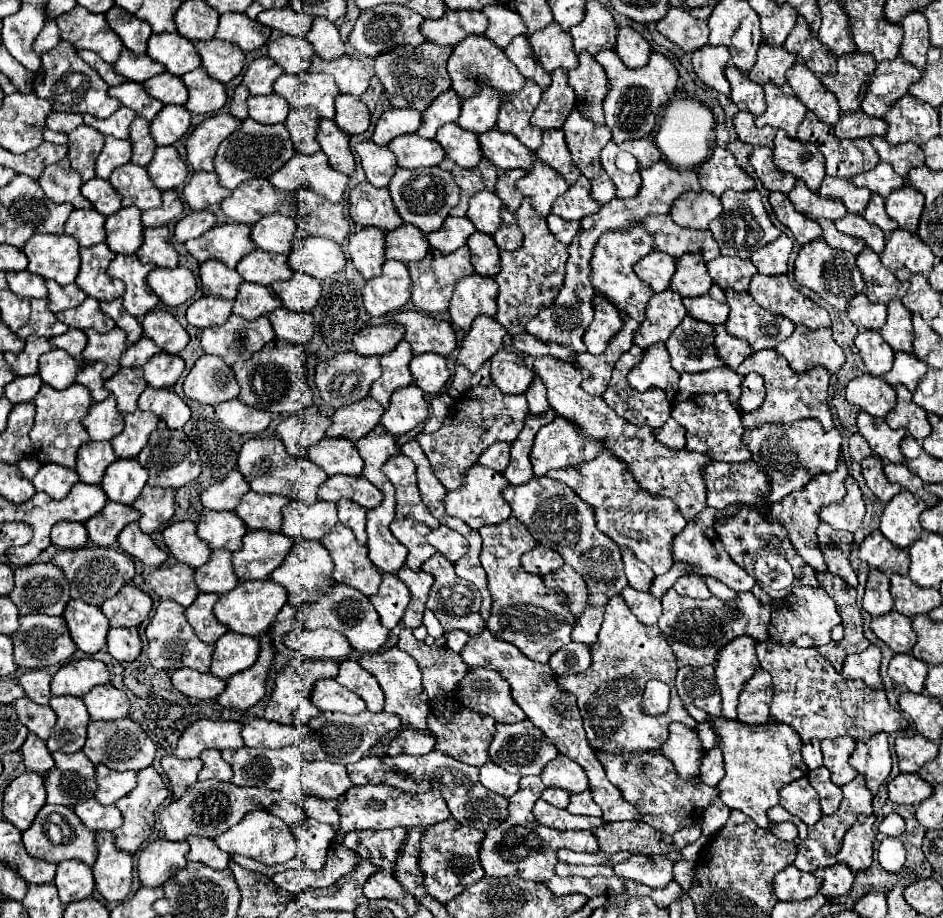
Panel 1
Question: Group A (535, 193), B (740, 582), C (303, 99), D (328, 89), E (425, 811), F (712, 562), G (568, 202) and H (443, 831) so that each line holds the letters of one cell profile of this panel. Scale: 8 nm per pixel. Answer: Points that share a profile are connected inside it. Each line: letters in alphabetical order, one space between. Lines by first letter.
A
B F
C D
E
G
H

